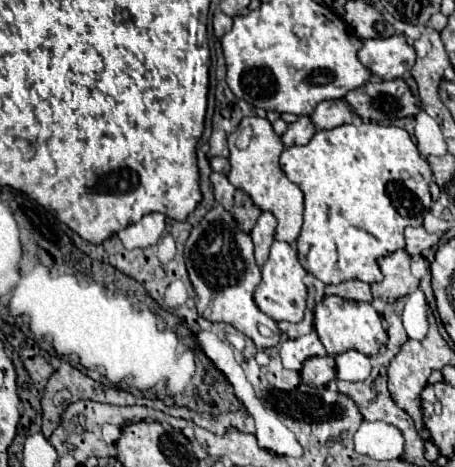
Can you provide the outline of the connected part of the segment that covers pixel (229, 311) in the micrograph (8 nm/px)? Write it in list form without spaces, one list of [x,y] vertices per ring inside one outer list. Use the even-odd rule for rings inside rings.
[[[215,204],[197,224],[197,228],[191,230],[185,242],[185,264],[197,294],[195,302],[199,316],[211,322],[231,324],[235,330],[249,336],[259,348],[271,348],[279,342],[277,322],[263,314],[253,302],[253,290],[261,282],[261,268],[255,262],[253,240],[221,204]],[[259,324],[269,328],[271,336],[261,336],[257,328]]]

